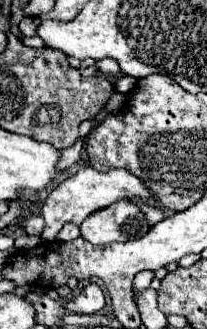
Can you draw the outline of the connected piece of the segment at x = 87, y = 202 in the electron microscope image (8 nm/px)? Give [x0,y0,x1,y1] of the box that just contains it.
[41,166,157,242]

